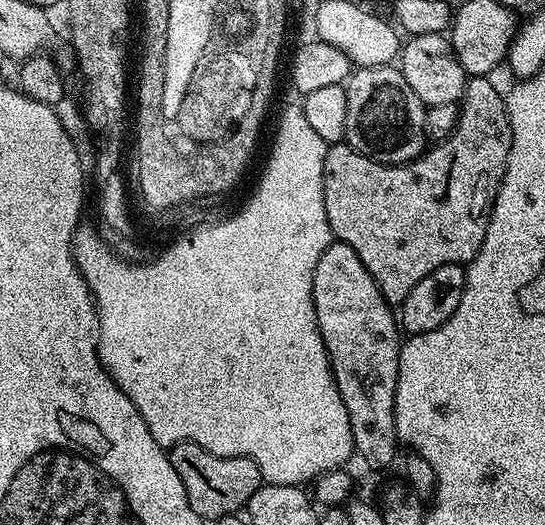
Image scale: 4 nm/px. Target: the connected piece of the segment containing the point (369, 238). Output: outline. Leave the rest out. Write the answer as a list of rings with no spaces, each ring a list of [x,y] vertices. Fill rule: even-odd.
[[[488,76],[469,77],[466,80],[465,93],[461,96],[459,102],[457,125],[451,131],[451,135],[447,135],[442,141],[436,142],[432,147],[426,148],[421,156],[413,161],[408,161],[405,165],[384,165],[378,161],[373,161],[370,157],[365,157],[359,151],[355,151],[353,146],[348,143],[331,145],[325,150],[323,203],[327,211],[329,232],[336,240],[347,243],[347,247],[351,247],[351,251],[355,251],[355,255],[359,255],[359,260],[363,263],[363,267],[367,267],[371,279],[375,279],[381,294],[394,307],[400,306],[401,302],[407,299],[407,295],[411,295],[413,288],[424,277],[431,275],[431,271],[435,271],[444,265],[465,265],[472,261],[473,256],[477,254],[479,247],[483,243],[483,235],[487,231],[487,223],[489,222],[489,212],[493,209],[493,201],[497,198],[497,189],[501,186],[501,180],[505,174],[507,159],[511,151],[511,139],[513,138],[511,135],[511,119],[505,106],[505,97],[489,80]]]

